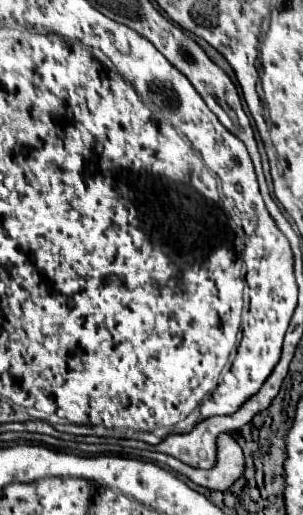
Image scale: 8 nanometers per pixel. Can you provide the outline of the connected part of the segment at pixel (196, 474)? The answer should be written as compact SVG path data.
M220 434L216 444L218 444L218 456L216 456L216 466L212 466L212 470L196 470L196 468L192 468L168 454L160 454L160 452L132 450L132 454L136 454L138 458L146 458L146 460L164 464L164 466L172 468L174 472L186 476L188 480L192 480L198 486L204 486L210 490L228 490L244 472L242 448L230 434Z

